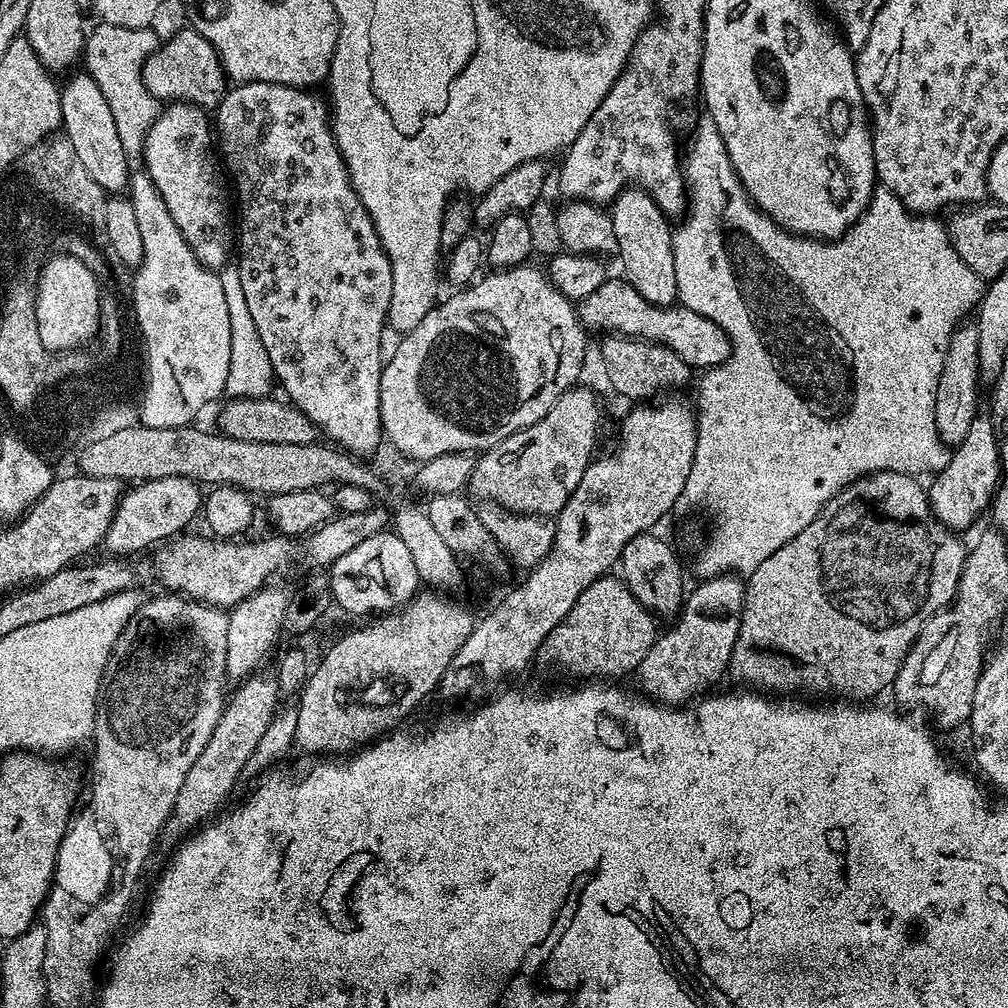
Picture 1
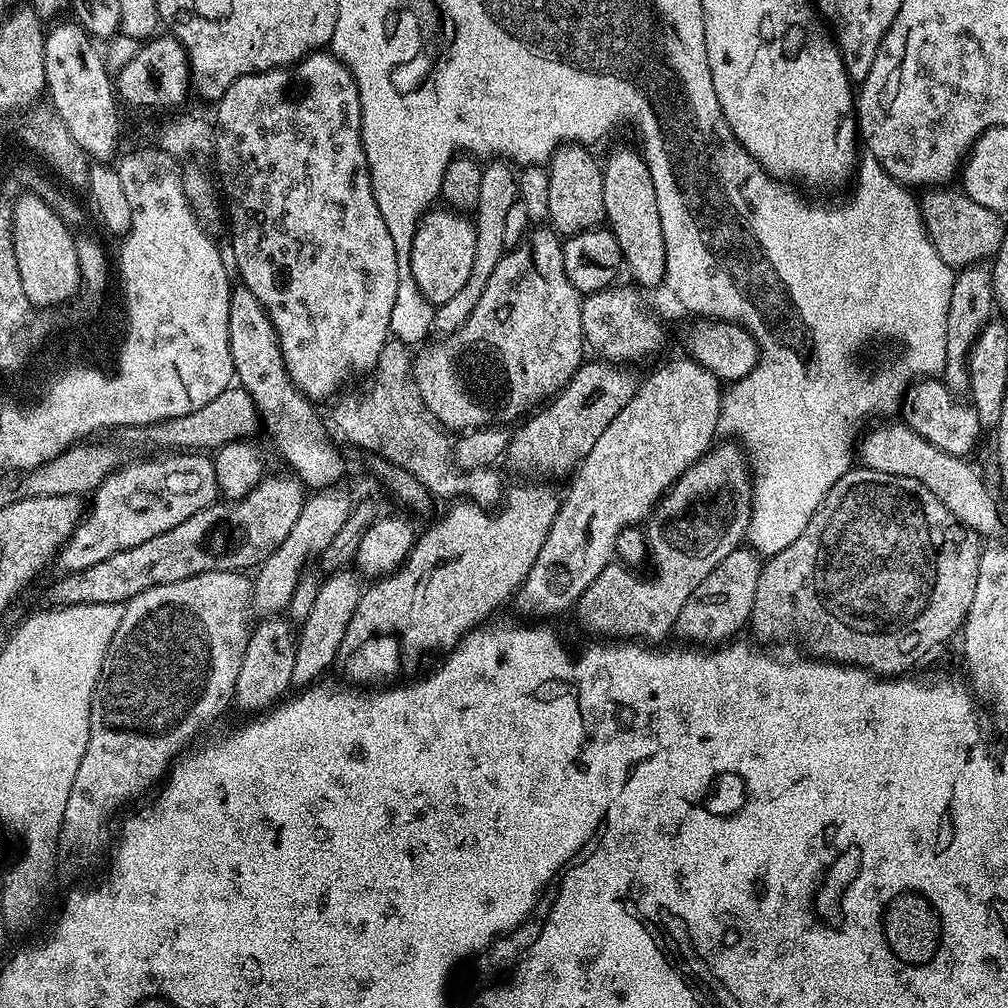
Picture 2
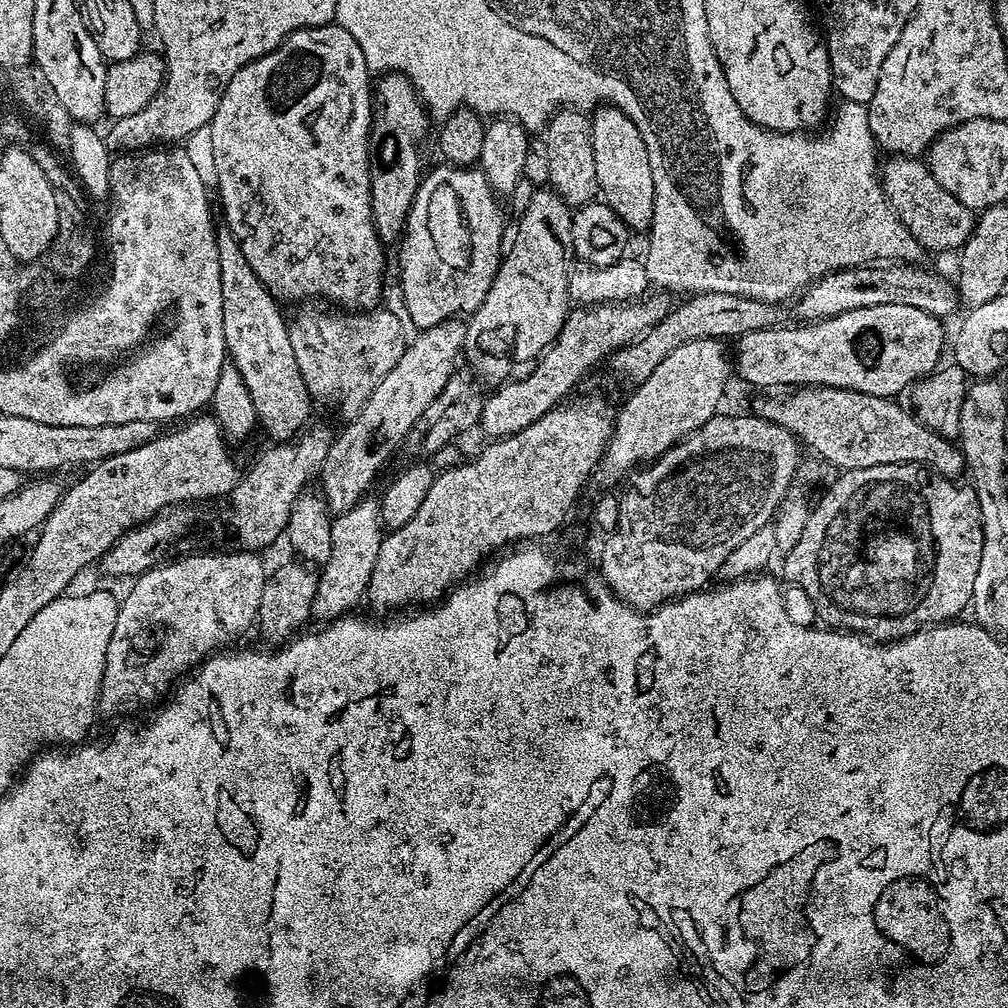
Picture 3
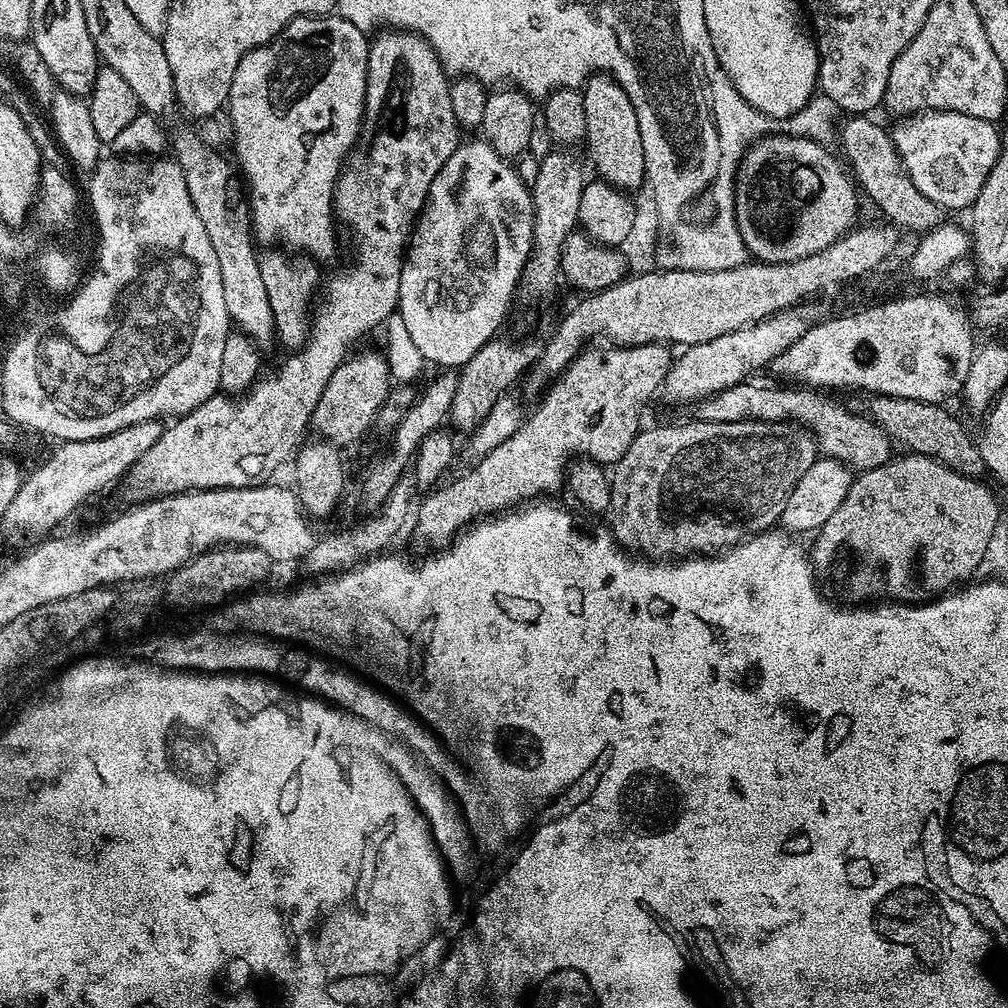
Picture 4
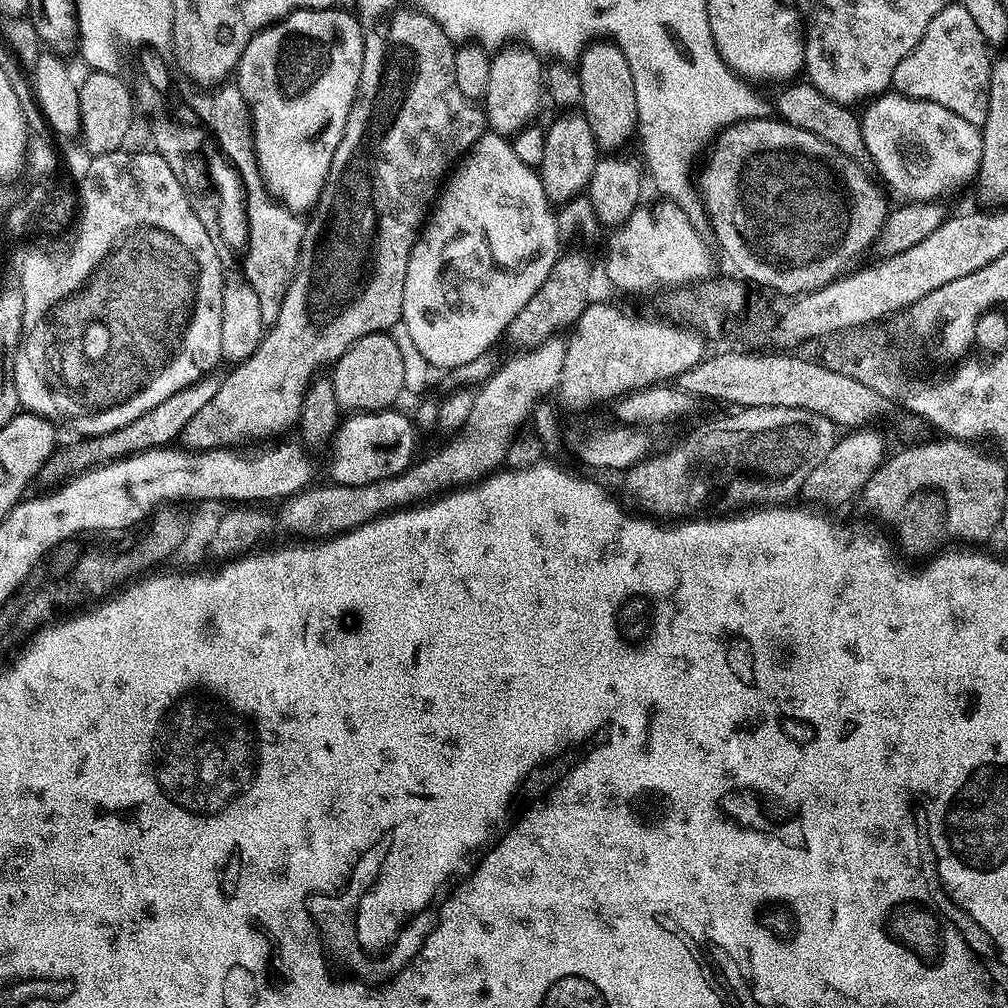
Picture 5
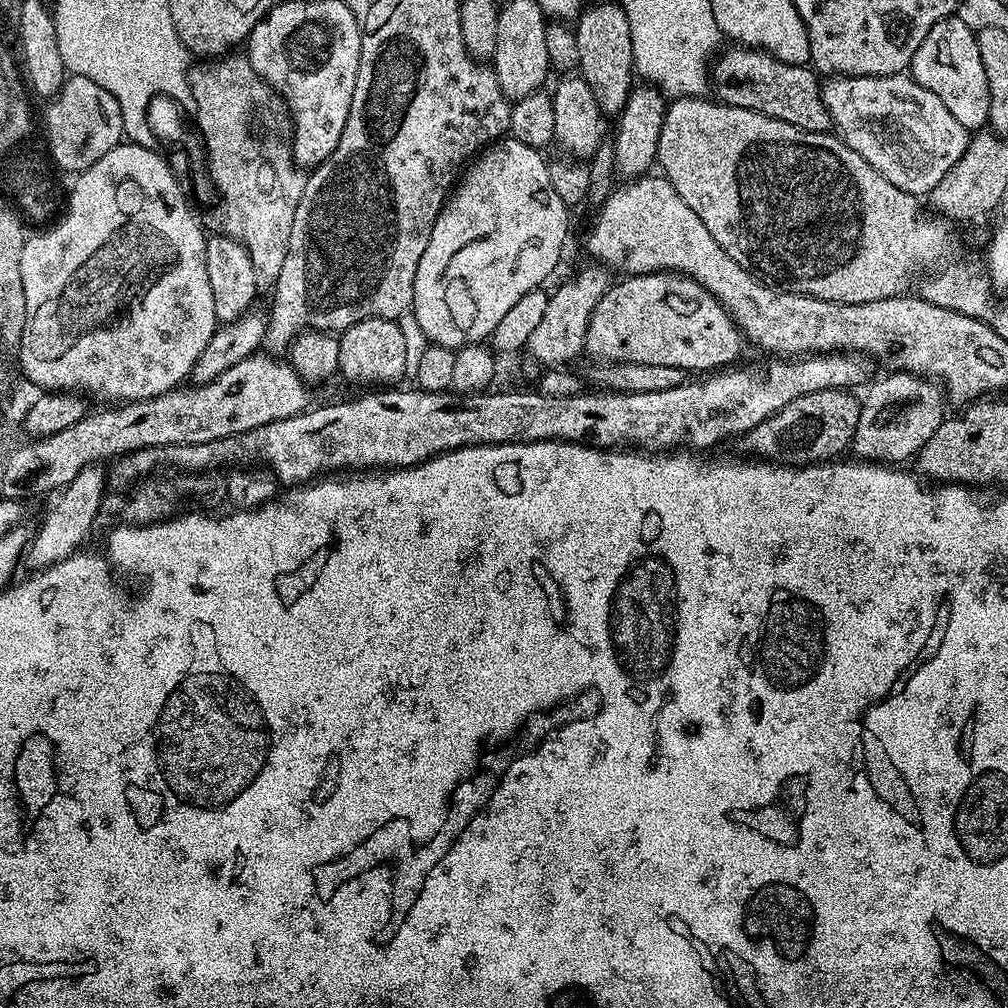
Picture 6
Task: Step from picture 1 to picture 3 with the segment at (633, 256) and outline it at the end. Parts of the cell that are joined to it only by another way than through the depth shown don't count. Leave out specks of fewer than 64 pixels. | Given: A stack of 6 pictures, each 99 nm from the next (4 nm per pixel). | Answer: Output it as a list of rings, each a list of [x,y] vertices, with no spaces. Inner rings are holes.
[[[600,106],[591,113],[594,174],[598,196],[633,233],[647,233],[654,218],[654,173],[650,170],[650,153],[638,134],[638,126],[624,112]]]

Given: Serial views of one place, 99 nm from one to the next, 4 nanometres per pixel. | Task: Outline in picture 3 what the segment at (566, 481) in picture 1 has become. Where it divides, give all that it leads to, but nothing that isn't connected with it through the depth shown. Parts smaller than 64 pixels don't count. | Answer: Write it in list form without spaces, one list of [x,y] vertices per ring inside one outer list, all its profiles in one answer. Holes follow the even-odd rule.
[[[701,292],[685,300],[688,301],[684,306],[673,307],[651,332],[647,332],[628,347],[613,352],[606,361],[606,368],[609,368],[618,379],[625,380],[628,386],[635,386],[646,382],[646,378],[650,378],[650,374],[658,370],[658,362],[662,362],[662,358],[678,350],[678,346],[686,346],[686,342],[724,342],[727,341],[727,336],[739,338],[763,328],[775,328],[785,323],[783,307],[763,304],[760,300],[747,300],[744,296],[734,296],[725,292]]]

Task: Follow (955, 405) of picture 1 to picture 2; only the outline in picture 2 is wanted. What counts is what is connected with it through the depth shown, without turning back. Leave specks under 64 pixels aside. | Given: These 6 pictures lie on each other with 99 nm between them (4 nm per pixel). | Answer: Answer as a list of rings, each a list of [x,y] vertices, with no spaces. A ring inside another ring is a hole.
[[[977,262],[955,273],[950,294],[950,306],[946,314],[946,362],[942,380],[957,394],[968,391],[968,356],[972,353],[972,344],[981,329],[994,316],[992,298],[992,269],[987,263]]]

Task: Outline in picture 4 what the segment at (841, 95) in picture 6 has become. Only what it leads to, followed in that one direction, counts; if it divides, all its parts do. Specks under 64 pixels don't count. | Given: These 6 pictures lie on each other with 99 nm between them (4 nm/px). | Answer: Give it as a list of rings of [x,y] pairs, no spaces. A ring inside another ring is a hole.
[[[927,110],[914,112],[895,123],[896,129],[893,127],[890,135],[900,155],[900,163],[914,186],[942,210],[971,209],[978,198],[978,190],[982,190],[990,170],[994,170],[994,162],[998,162],[1002,137],[997,125],[970,114]]]

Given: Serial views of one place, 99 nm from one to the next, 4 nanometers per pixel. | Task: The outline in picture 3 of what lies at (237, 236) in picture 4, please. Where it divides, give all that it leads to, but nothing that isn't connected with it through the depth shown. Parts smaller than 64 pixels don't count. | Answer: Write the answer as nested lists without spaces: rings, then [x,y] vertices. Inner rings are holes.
[[[220,226],[216,228],[216,245],[218,246],[218,272],[222,274],[222,334],[224,335],[224,347],[226,349],[227,359],[236,367],[238,374],[242,374],[242,382],[246,382],[246,390],[250,390],[250,398],[254,402],[254,410],[256,411],[259,427],[261,429],[265,428],[273,436],[273,441],[291,441],[297,434],[305,431],[306,426],[304,426],[304,423],[312,416],[314,401],[308,395],[308,387],[298,370],[298,358],[294,358],[294,346],[290,346],[290,334],[288,333],[289,321],[286,319],[286,316],[284,320],[283,314],[280,313],[281,305],[269,294],[266,286],[262,286],[258,274],[254,274],[254,270],[251,269],[250,262],[246,262],[246,254],[242,254],[242,250],[238,246],[234,234],[228,227]]]

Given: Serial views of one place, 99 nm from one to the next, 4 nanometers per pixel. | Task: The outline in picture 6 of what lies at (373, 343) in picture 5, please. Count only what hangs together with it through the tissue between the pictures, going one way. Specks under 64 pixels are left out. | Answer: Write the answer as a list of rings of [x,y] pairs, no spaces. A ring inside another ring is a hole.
[[[366,318],[362,322],[354,322],[338,336],[339,375],[353,380],[356,384],[374,384],[370,386],[392,386],[396,379],[403,377],[407,370],[406,360],[410,357],[410,349],[403,338],[403,330],[395,320],[386,318]]]

